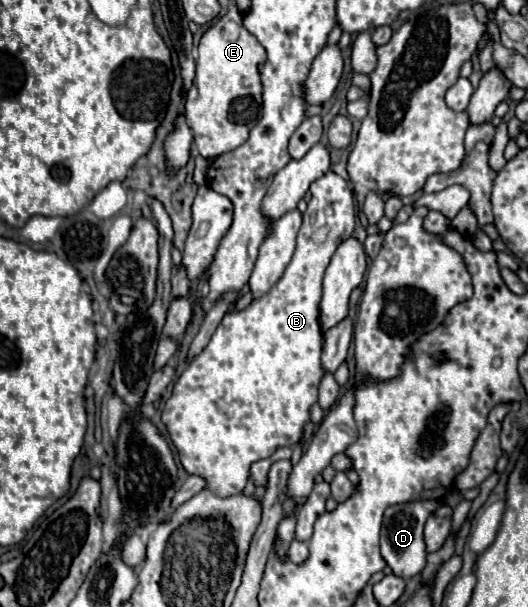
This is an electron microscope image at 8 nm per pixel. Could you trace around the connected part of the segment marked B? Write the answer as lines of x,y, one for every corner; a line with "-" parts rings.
334,171
316,179
310,185
310,193
312,197
308,201
308,211
304,213
304,225
298,233
294,257
280,281
266,295
254,299
246,309
224,315
210,343
188,363
176,381
172,397
162,411
162,421
180,453
184,469
190,475
204,477
208,489
216,491
216,495
242,493
252,463
268,459
280,447
294,447
302,435
304,423
310,419
310,407
318,401
318,385
324,375
320,365
322,337
318,323
322,277
338,245
354,235
356,203
348,181

